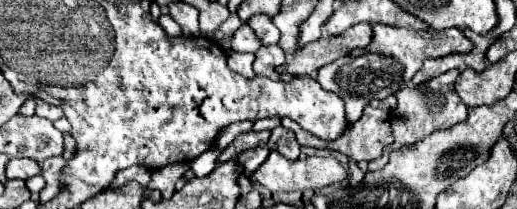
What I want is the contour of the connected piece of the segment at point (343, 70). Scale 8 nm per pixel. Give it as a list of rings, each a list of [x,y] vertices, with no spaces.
[[[388,24],[374,26],[374,40],[366,48],[352,50],[350,54],[330,62],[318,70],[318,82],[322,88],[338,92],[346,102],[346,116],[352,124],[362,116],[364,106],[374,98],[386,98],[396,94],[402,86],[406,86],[412,76],[422,68],[426,58],[442,58],[454,52],[470,52],[472,42],[462,34],[458,28],[448,28],[442,32],[436,30],[408,30],[408,28],[394,28]]]

